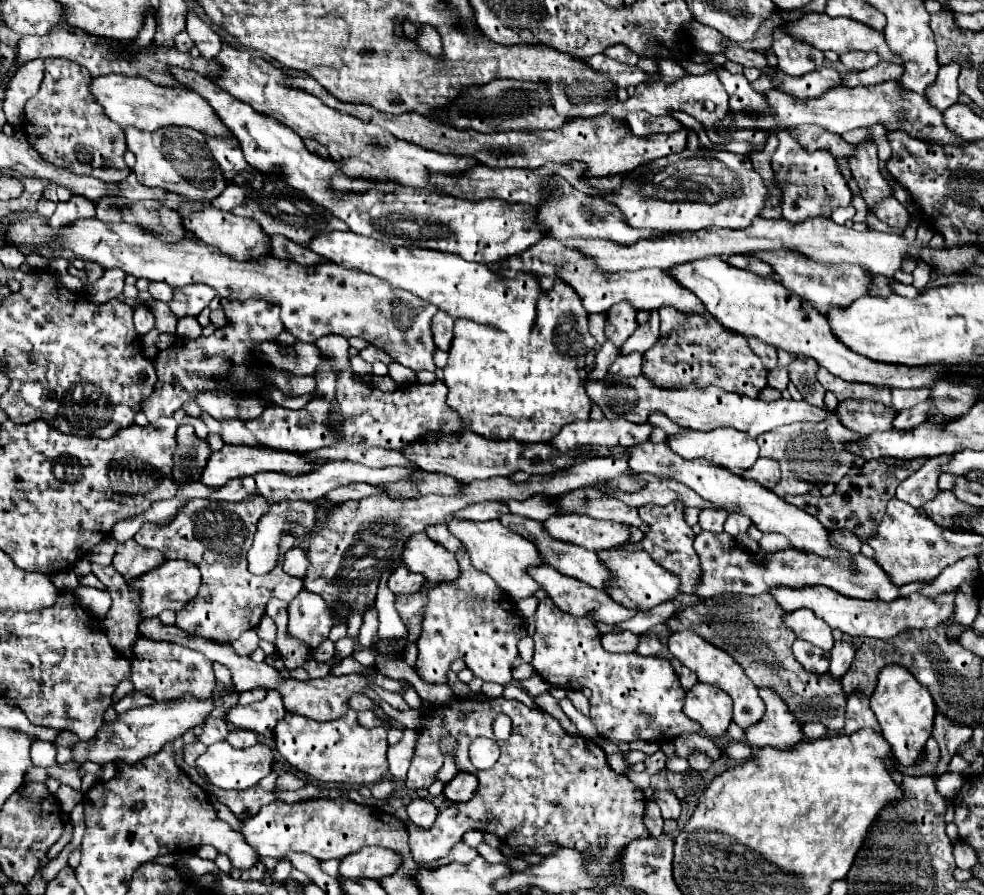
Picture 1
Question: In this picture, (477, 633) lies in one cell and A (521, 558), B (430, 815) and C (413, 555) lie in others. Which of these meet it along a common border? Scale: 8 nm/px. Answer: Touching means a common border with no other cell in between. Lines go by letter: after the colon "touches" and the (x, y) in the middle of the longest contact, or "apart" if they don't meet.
A: touches (485, 573)
B: apart
C: touches (458, 570)

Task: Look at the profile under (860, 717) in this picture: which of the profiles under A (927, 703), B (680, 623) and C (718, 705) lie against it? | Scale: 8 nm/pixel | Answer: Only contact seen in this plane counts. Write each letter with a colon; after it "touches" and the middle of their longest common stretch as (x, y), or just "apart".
A: touches (874, 714)
B: touches (844, 713)
C: apart

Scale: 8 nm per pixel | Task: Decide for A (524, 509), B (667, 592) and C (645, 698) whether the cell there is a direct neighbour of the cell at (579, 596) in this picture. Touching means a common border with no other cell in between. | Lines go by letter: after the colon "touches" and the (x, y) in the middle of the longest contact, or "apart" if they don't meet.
A: apart
B: touches (621, 603)
C: touches (569, 612)

